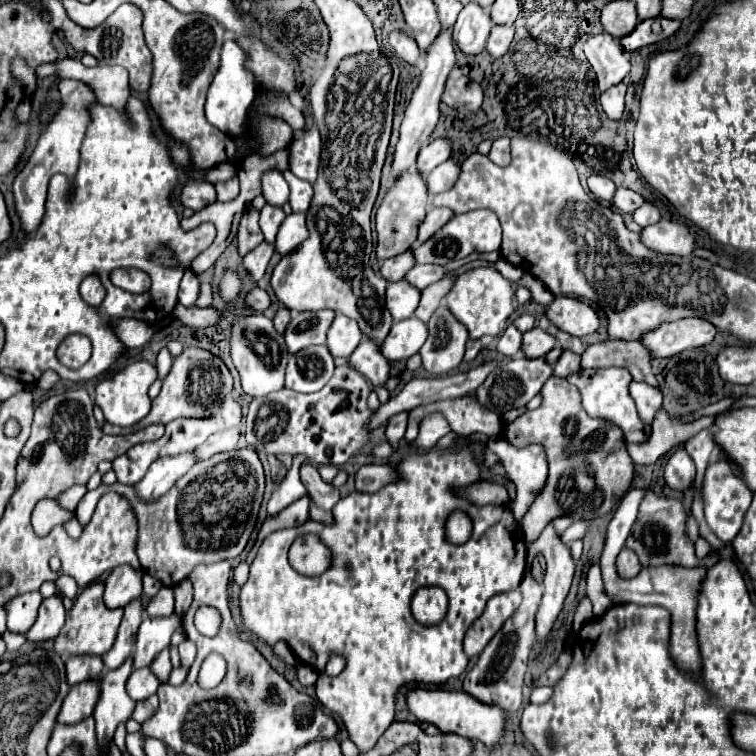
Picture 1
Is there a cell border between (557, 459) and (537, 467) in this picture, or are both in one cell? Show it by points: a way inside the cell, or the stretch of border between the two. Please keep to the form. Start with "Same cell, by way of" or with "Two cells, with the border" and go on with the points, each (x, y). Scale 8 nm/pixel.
Two cells, with the border (512, 445), (524, 448), (531, 444), (540, 444), (544, 446), (547, 455), (548, 478), (546, 486), (537, 496), (534, 504), (531, 504), (528, 511)

